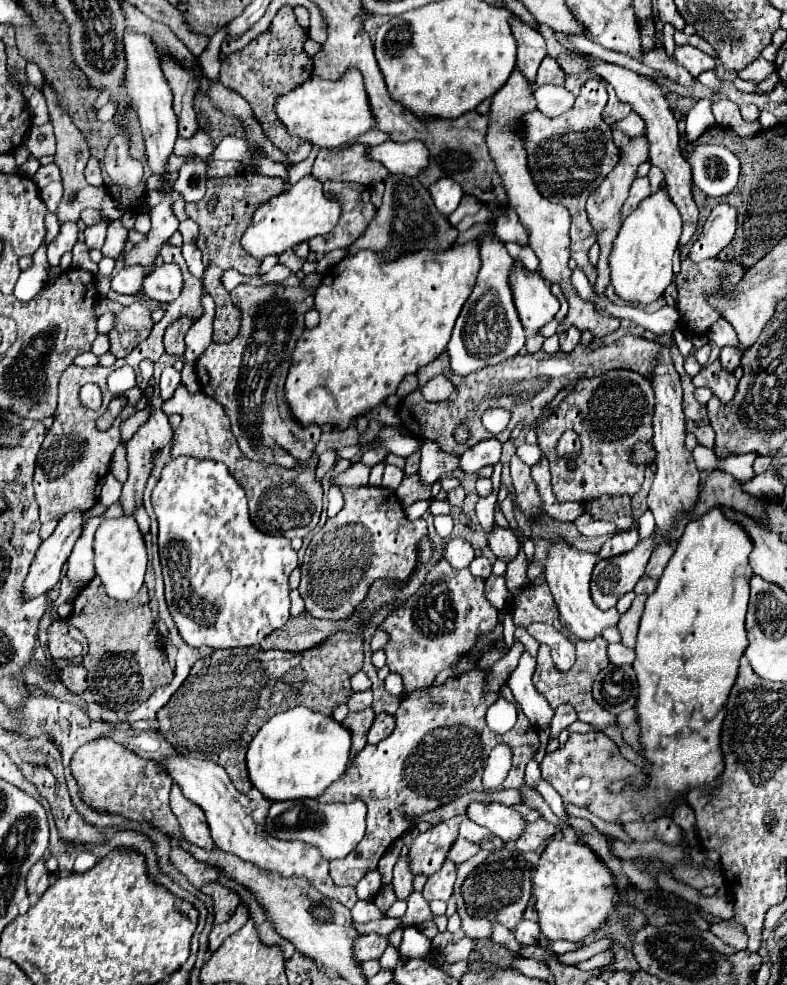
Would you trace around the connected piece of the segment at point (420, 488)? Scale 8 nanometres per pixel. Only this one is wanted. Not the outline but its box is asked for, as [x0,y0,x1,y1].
[396,473,432,509]

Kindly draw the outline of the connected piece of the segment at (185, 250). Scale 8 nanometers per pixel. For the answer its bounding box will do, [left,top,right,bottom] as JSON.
[182,243,204,277]

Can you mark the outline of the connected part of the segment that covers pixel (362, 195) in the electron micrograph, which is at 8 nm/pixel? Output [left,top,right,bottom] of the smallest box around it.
[308,181,376,255]

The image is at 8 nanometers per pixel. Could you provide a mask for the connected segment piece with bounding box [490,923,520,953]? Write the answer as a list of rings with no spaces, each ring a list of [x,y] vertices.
[[[492,923],[492,943],[496,943],[496,945],[506,945],[508,949],[512,949],[512,951],[516,951],[518,953],[518,949],[520,949],[520,945],[516,943],[516,939],[514,939],[514,933],[510,931],[510,929],[504,929],[500,923]]]

